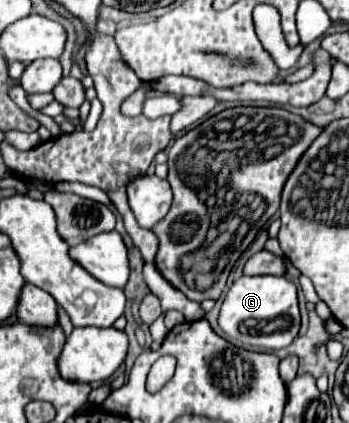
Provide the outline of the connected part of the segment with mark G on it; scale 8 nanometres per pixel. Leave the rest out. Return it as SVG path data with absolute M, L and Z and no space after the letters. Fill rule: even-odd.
M240 276L224 298L218 324L226 334L254 348L280 350L290 346L300 332L300 308L294 282L286 276ZM278 316L282 316L280 322L284 322L284 326L268 330L268 324Z

